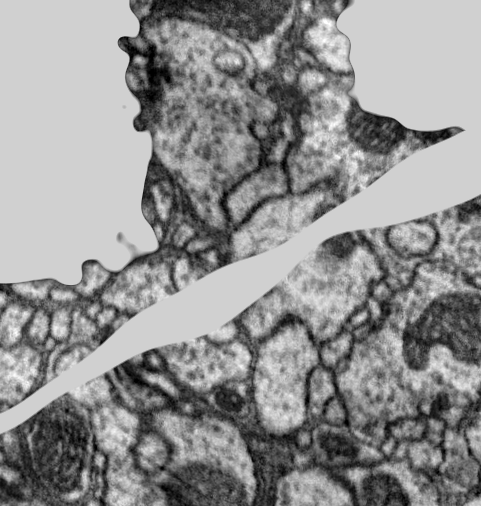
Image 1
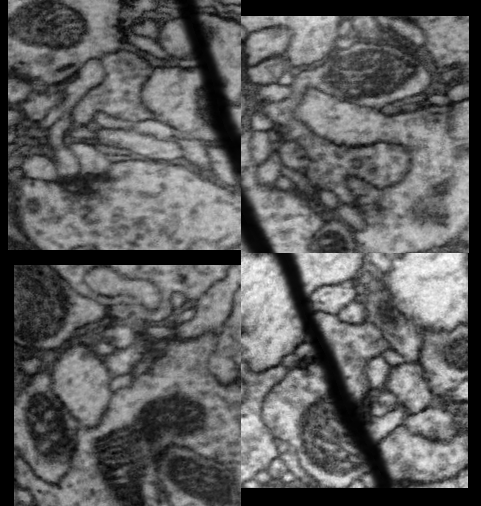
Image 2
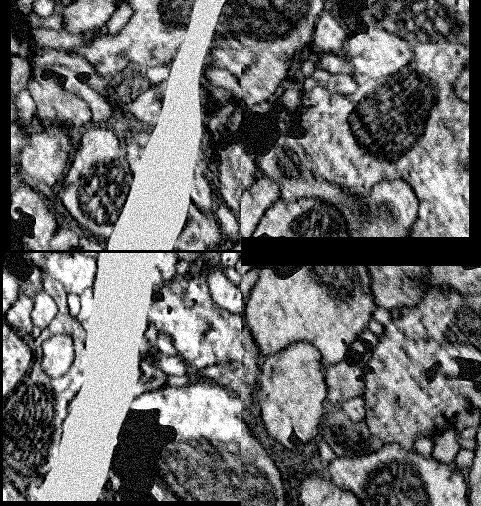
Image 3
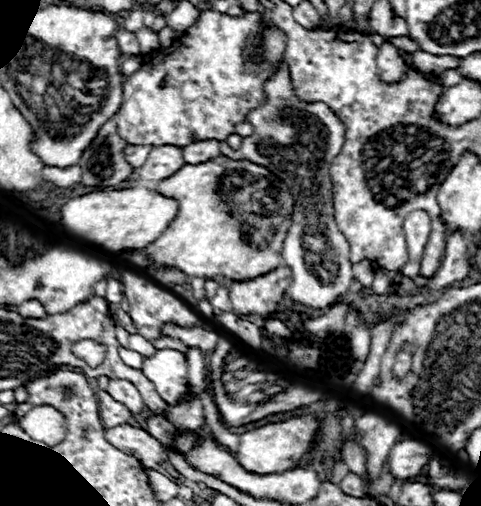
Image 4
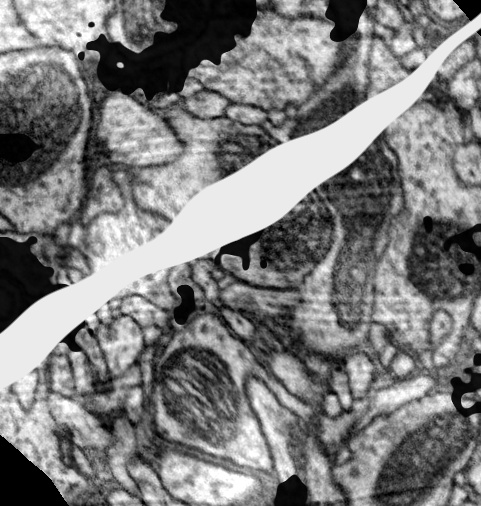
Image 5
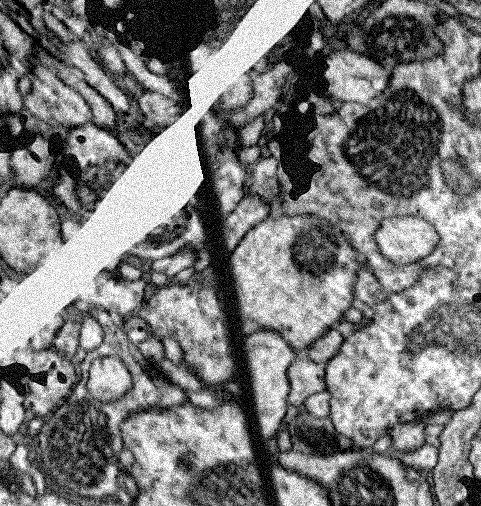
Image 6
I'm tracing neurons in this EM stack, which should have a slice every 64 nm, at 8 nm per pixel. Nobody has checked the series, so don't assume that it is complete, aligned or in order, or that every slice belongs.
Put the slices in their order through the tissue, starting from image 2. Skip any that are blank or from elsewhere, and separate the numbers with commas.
2, 1, 6, 3, 4, 5

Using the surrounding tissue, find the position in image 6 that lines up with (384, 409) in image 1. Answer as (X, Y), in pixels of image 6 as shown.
(375, 409)

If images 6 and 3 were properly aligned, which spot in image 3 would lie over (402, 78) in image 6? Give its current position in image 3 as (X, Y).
(416, 55)

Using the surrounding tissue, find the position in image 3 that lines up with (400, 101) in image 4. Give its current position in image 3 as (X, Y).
(441, 141)

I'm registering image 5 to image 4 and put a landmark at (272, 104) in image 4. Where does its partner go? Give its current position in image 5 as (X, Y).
(331, 107)

